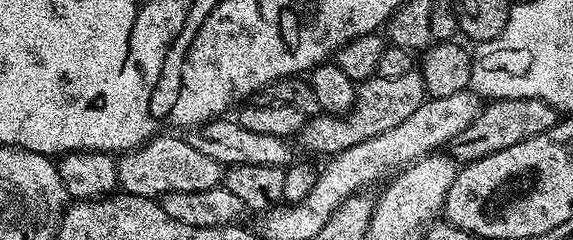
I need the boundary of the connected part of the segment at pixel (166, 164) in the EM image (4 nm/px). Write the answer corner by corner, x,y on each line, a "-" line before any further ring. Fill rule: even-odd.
157,135
136,149
129,149
117,160
116,170
118,185
123,192
153,199
182,191
210,191
223,182
225,175
218,162
190,147
190,143
180,135

